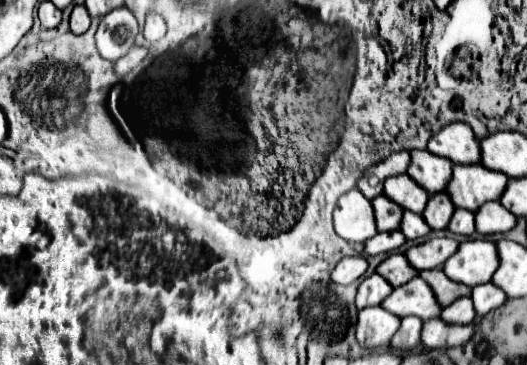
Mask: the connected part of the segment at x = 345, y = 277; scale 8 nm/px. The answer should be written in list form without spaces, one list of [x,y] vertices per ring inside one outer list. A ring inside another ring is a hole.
[[[362,255],[344,257],[344,259],[336,265],[336,269],[334,269],[334,273],[332,273],[330,279],[332,279],[334,283],[348,285],[348,283],[356,281],[358,277],[362,277],[362,275],[366,273],[366,269],[368,269],[368,261],[366,261]]]

